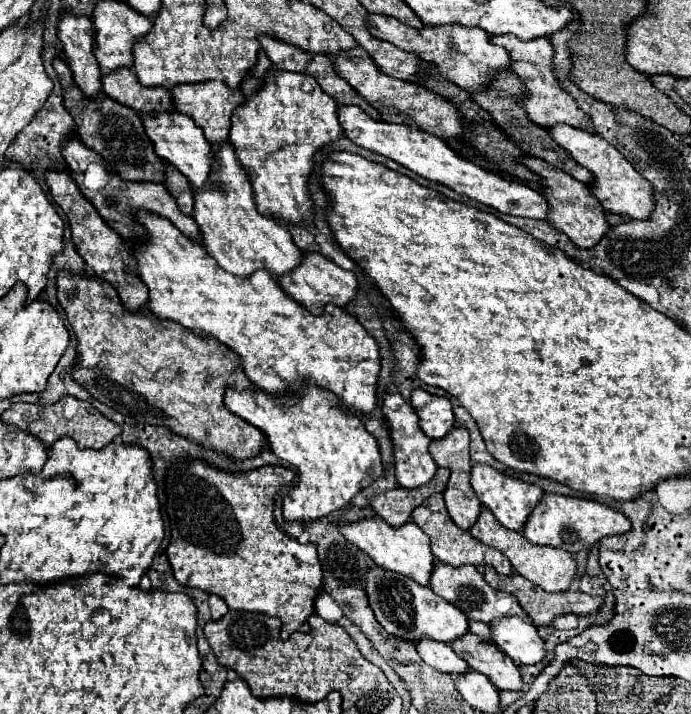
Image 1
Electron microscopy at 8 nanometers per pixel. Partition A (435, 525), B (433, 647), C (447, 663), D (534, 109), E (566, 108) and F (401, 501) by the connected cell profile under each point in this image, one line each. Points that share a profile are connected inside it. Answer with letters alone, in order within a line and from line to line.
A
B C
D E
F

